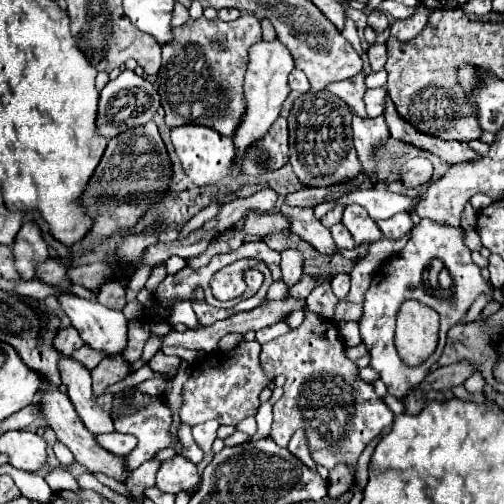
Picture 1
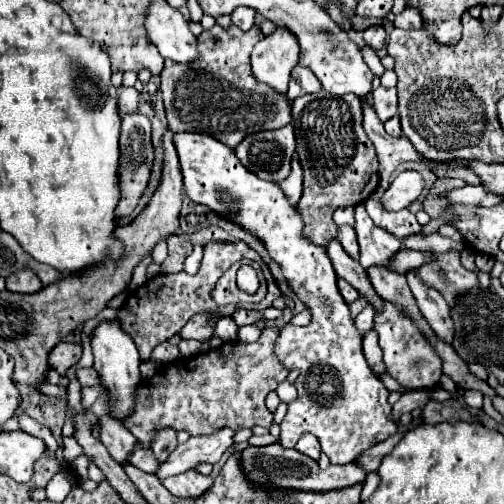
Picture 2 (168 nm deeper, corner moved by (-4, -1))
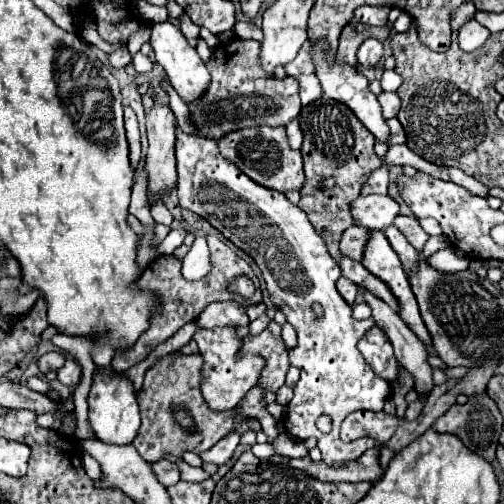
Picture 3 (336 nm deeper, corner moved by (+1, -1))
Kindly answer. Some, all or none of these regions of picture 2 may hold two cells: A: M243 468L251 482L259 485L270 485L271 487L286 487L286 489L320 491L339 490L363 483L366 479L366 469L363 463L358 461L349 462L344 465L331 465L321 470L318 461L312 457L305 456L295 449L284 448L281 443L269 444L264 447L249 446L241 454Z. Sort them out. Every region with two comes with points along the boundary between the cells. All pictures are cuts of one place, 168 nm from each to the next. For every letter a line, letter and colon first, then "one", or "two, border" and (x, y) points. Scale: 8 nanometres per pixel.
A: one

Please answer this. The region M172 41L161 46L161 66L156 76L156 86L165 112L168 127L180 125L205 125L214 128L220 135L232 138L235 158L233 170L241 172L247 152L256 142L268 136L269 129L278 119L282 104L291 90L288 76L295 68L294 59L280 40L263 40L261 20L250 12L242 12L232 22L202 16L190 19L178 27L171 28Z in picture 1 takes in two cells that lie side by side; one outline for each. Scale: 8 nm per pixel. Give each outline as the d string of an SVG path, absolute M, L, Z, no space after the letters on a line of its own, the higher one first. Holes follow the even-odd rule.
M242 12L232 22L202 16L171 28L172 41L161 46L161 66L156 86L168 127L205 125L220 135L232 137L244 114L243 84L249 62L249 49L263 40L261 20Z
M260 40L249 49L249 62L243 84L245 99L244 114L241 114L240 122L237 122L232 141L235 150L233 158L233 170L241 172L247 152L256 142L268 136L269 129L278 119L282 104L287 99L291 90L288 86L288 76L294 70L295 63L288 48L280 40L268 42Z

